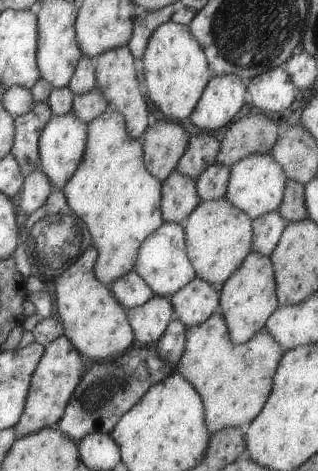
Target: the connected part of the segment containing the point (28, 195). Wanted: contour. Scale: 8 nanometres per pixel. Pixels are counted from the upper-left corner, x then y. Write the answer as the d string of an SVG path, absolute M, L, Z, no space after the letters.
M34 169L25 176L20 192L20 206L22 208L22 220L40 208L50 193L54 190L46 173L40 169Z

